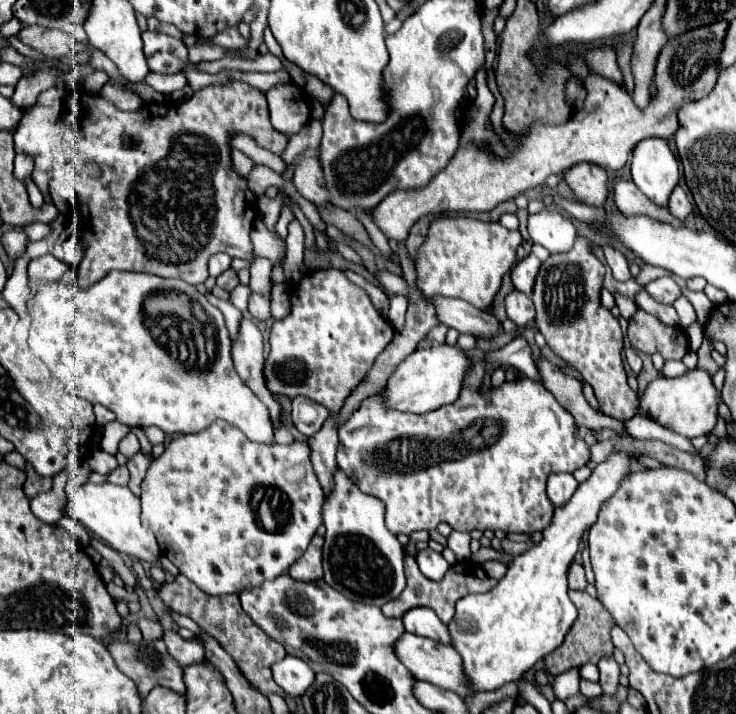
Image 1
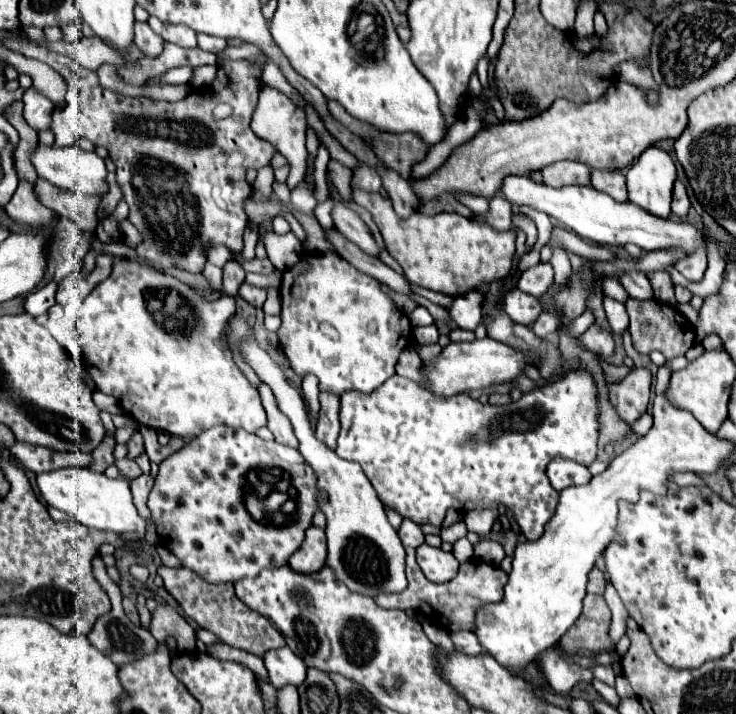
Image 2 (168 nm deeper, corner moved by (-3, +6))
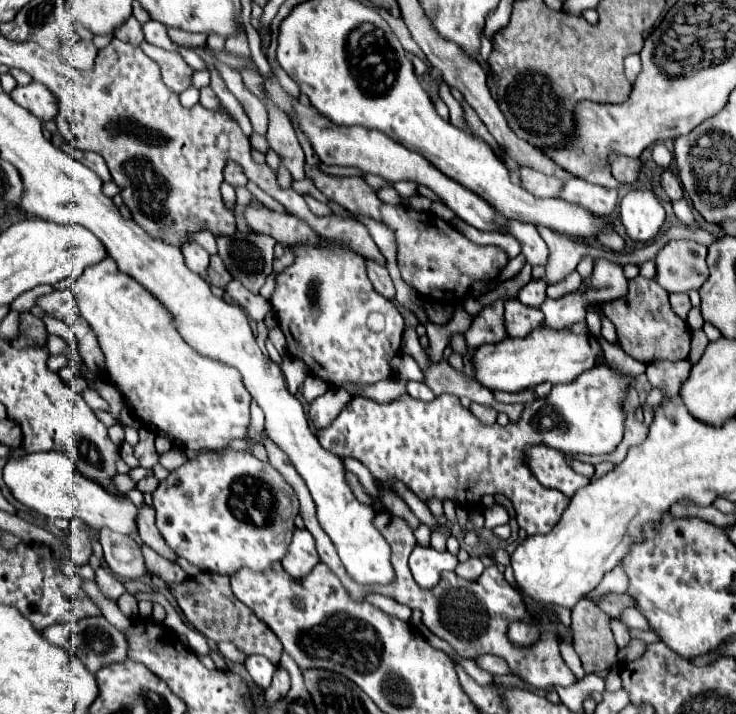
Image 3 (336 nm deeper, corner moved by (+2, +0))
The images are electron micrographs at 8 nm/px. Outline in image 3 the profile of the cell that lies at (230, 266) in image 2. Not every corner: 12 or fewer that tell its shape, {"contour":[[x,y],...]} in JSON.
{"contour":[[211,257],[207,281],[225,289],[231,275],[219,259]]}

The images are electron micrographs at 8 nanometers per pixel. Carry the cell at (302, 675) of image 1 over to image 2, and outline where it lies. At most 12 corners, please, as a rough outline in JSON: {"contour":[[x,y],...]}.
{"contour":[[288,647],[264,653],[274,687],[302,685],[306,665]]}

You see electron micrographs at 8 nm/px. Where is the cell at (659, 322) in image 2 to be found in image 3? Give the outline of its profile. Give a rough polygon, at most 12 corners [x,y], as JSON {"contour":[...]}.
{"contour":[[657,281],[603,303],[637,361],[679,361],[691,331]]}

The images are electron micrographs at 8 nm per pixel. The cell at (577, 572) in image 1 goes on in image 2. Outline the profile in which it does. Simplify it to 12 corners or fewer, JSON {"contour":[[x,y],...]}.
{"contour":[[592,571],[588,581],[588,593],[604,595],[606,573]]}

